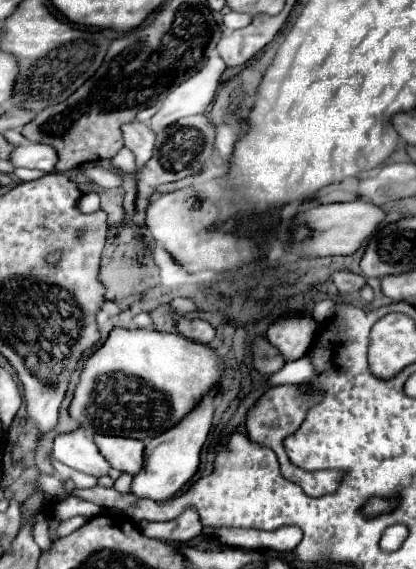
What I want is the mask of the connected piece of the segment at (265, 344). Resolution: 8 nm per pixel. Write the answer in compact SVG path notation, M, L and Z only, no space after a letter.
M259 337L253 345L253 365L259 373L273 375L285 365L285 359L267 339Z

